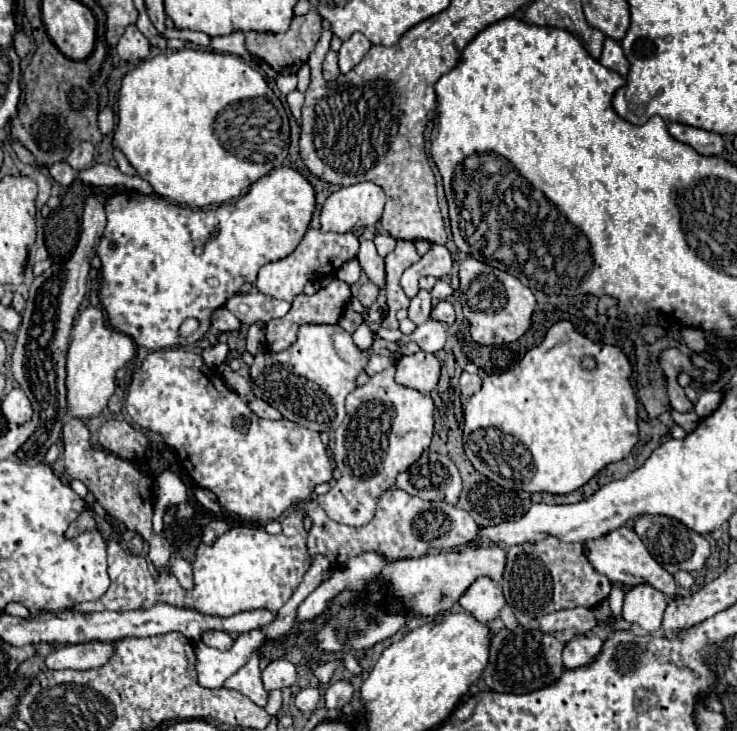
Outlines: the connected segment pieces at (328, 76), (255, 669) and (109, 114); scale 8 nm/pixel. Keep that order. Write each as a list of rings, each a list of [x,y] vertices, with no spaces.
[[[328,51],[322,69],[324,69],[324,79],[326,79],[326,81],[332,81],[332,79],[336,79],[336,77],[340,75],[340,69],[338,69],[338,55],[336,55],[334,51]]]
[[[255,651],[252,659],[248,661],[248,665],[244,665],[236,675],[232,675],[224,687],[226,689],[236,689],[244,695],[248,695],[250,701],[254,701],[256,705],[266,705],[266,689],[262,687],[262,679],[260,679],[259,668],[259,651]]]
[[[111,106],[104,107],[104,109],[100,111],[100,115],[98,115],[98,125],[100,125],[100,129],[102,129],[104,135],[112,133],[112,129],[114,129],[114,111]]]

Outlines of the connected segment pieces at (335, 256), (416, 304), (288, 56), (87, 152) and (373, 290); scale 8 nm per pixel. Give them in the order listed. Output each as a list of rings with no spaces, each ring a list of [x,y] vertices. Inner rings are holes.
[[[308,229],[300,245],[288,257],[260,267],[258,279],[254,285],[258,287],[260,293],[290,303],[298,293],[302,293],[308,281],[336,273],[348,259],[356,255],[358,255],[358,239],[352,233],[336,235],[336,233],[324,233],[320,229]]]
[[[420,289],[408,307],[408,319],[416,325],[424,323],[430,317],[430,311],[432,311],[432,293]]]
[[[310,11],[304,17],[292,17],[292,25],[286,33],[256,33],[250,31],[246,33],[246,49],[252,55],[258,55],[260,59],[264,59],[276,73],[286,75],[286,73],[296,73],[306,61],[308,55],[314,51],[318,39],[322,33],[322,17],[316,11]]]
[[[80,143],[80,145],[74,147],[72,153],[66,157],[66,163],[68,163],[72,169],[80,171],[80,169],[84,169],[88,163],[92,163],[92,155],[94,155],[94,145],[92,145],[92,143]]]
[[[364,283],[360,289],[358,289],[358,301],[364,305],[364,307],[370,307],[378,297],[378,287],[374,283]]]

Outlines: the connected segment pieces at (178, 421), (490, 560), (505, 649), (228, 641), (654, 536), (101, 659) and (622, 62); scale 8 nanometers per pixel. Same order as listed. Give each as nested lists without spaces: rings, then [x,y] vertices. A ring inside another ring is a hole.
[[[184,347],[160,349],[146,355],[140,369],[132,375],[126,411],[142,429],[162,435],[166,445],[176,449],[180,459],[186,463],[184,467],[192,479],[200,487],[214,491],[220,505],[240,517],[260,523],[272,521],[288,507],[308,501],[316,485],[332,479],[332,465],[326,455],[326,445],[320,441],[316,431],[304,429],[288,419],[260,421],[250,411],[246,401],[224,385],[216,369],[210,369],[198,353]]]
[[[466,547],[448,553],[428,551],[424,557],[418,559],[400,559],[390,563],[384,569],[384,581],[390,583],[394,595],[400,597],[404,609],[408,609],[414,617],[416,615],[436,617],[438,613],[450,611],[476,577],[486,575],[494,581],[500,581],[504,567],[506,567],[504,547]]]
[[[522,625],[516,629],[502,629],[492,637],[490,643],[490,663],[484,671],[484,681],[492,691],[498,693],[528,693],[550,685],[562,673],[562,647],[554,635],[542,631],[532,631]]]
[[[204,631],[202,641],[210,647],[216,647],[216,649],[230,649],[232,647],[232,637],[224,631]]]
[[[640,515],[634,523],[634,531],[642,537],[650,555],[672,575],[676,571],[698,571],[698,569],[702,569],[708,555],[710,555],[710,545],[702,535],[698,535],[696,531],[684,527],[682,523],[678,523],[676,519],[670,519],[670,517]]]
[[[78,643],[64,645],[46,657],[48,669],[96,669],[106,665],[114,657],[114,643]]]
[[[606,37],[606,41],[604,41],[602,55],[600,55],[600,63],[602,63],[604,67],[620,73],[622,77],[628,75],[628,67],[630,67],[630,65],[628,65],[628,61],[626,61],[626,57],[624,57],[624,53],[622,53],[622,47],[620,47],[618,41],[614,41],[614,39],[610,39],[610,37]]]

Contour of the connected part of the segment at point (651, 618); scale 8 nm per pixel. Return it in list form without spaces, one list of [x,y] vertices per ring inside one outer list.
[[[644,583],[638,587],[630,587],[626,591],[622,617],[628,623],[634,623],[636,627],[652,635],[660,631],[666,605],[668,605],[666,595],[662,595],[662,591],[658,591],[656,587],[650,587]]]

